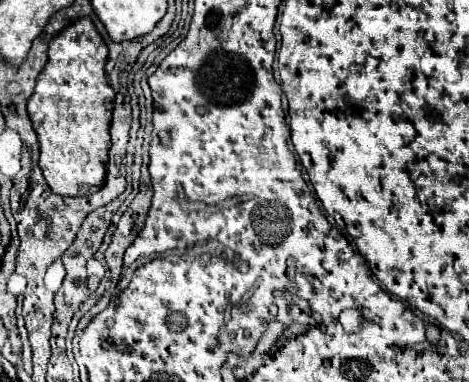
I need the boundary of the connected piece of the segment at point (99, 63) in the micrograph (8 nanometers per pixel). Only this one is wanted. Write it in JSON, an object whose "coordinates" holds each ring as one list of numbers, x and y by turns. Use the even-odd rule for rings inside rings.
{"coordinates":[[89,17,69,23,49,43,49,61,37,77,35,91,27,103,29,117,41,145,39,167,57,195,91,195,99,191,105,181,115,99,105,73,107,51,105,41]]}

